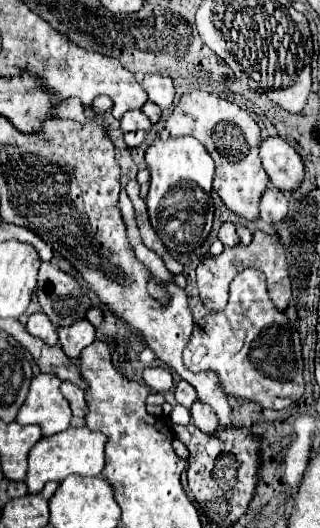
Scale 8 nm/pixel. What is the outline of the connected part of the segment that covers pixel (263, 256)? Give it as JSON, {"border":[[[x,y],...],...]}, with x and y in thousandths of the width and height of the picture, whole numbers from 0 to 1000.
{"border":[[[800,438],[794,453],[781,464],[738,464],[738,468],[700,468],[700,475],[669,487],[669,483],[644,483],[619,509],[619,540],[625,540],[625,566],[638,574],[638,581],[650,589],[694,589],[706,570],[713,570],[713,540],[719,532],[738,525],[738,517],[750,517],[750,509],[769,506],[800,506],[813,509],[831,528],[838,528],[838,547],[844,547],[844,566],[856,574],[863,585],[888,589],[900,581],[900,566],[906,566],[906,525],[900,525],[900,502],[894,502],[894,483],[888,483],[888,468],[875,464],[875,456],[856,445],[838,445],[825,438]]]}

